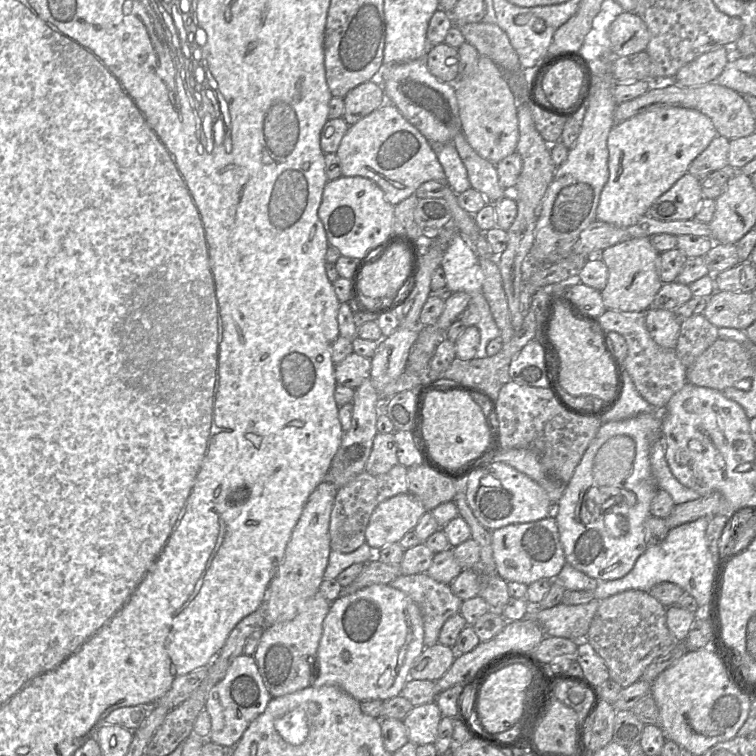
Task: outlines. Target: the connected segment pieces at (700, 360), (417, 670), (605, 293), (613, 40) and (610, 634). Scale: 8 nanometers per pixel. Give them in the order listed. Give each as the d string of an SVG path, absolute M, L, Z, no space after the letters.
M718 338L687 368L687 382L722 392L754 373L753 355L742 343Z
M439 642L425 646L420 655L413 661L409 678L414 680L437 681L450 668L456 658L453 647Z
M650 237L630 239L608 247L600 253L600 259L608 268L608 281L601 291L606 309L645 313L652 307L663 285L659 275L659 255L651 244Z
M624 11L611 24L609 41L612 56L629 56L646 50L650 32L639 15Z
M626 590L624 592L617 593L615 595L600 600L599 607L590 623L590 627L587 632L585 640L587 640L590 643L590 645L594 648L597 654L604 660L609 671L610 679L620 684L623 688L633 684L638 679L640 679L646 667L655 658L663 655L664 653L667 653L673 647L673 645L676 644L676 642L680 642L680 641L676 641L675 637L672 635L671 631L667 626L666 608L667 607L664 606L662 603L660 603L655 597L650 595L649 591L641 591L641 590Z

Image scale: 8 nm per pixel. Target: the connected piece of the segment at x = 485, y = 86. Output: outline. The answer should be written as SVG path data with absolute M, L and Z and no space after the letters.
M480 56L475 72L467 78L457 79L453 85L459 107L461 131L474 151L494 165L516 152L519 139L516 100L502 69L489 57Z

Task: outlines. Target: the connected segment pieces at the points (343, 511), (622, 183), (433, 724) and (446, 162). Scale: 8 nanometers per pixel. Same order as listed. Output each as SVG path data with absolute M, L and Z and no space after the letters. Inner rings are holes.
M401 464L393 466L387 473L371 475L365 470L345 486L338 489L330 514L330 548L341 553L350 553L366 542L365 531L370 516L382 501L395 495L407 493L407 468Z
M678 106L655 108L616 123L607 139L609 179L600 195L596 219L618 227L636 224L717 135L708 116Z
M435 701L413 706L402 720L410 742L434 744L443 715Z
M430 142L440 164L443 167L449 186L456 194L471 188L467 169L452 142Z

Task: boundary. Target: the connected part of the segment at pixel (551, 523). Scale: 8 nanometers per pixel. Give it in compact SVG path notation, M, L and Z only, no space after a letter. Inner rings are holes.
M553 516L533 522L509 524L491 531L496 572L506 581L529 585L541 578L556 579L566 563Z

